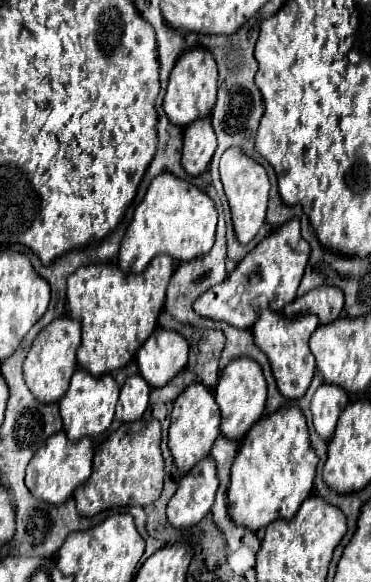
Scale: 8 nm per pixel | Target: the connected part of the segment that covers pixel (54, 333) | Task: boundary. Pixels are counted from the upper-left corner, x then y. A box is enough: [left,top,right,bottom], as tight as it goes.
[23,316,81,404]

